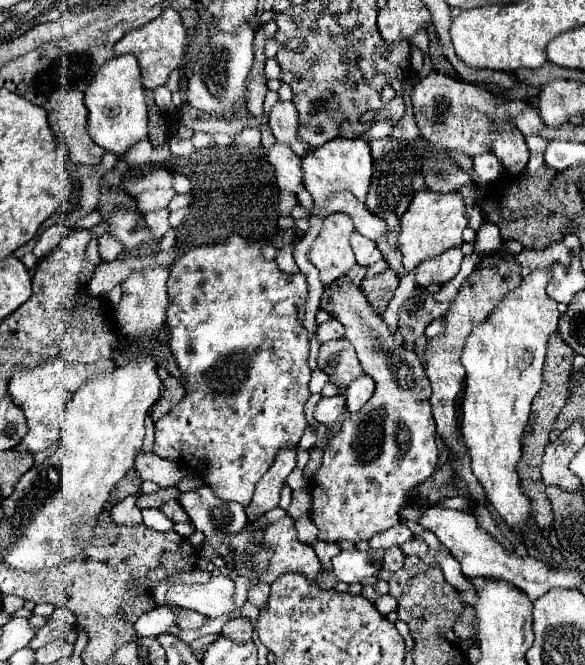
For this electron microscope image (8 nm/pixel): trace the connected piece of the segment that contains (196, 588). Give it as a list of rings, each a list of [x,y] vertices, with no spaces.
[[[213,575],[203,585],[171,585],[165,603],[197,611],[211,619],[229,617],[233,611],[233,589],[235,583],[227,575]]]

